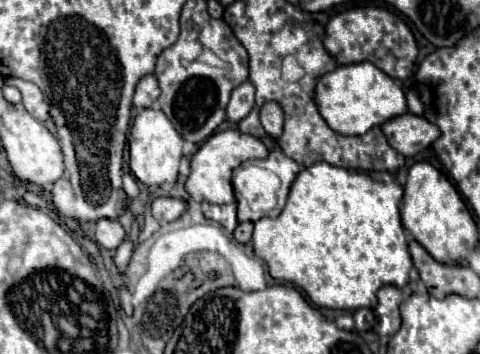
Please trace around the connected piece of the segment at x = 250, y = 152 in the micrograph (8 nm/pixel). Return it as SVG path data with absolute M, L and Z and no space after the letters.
M237 128L217 132L209 140L205 140L203 146L193 154L191 174L189 174L187 182L185 182L185 190L197 202L231 204L231 202L235 202L235 194L233 194L233 186L231 186L231 172L245 160L267 158L267 152L269 150L265 148L265 144L259 138L243 134Z

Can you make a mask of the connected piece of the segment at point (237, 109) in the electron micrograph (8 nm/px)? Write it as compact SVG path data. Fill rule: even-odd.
M245 80L231 92L231 100L227 104L227 118L231 122L241 122L255 104L255 86Z

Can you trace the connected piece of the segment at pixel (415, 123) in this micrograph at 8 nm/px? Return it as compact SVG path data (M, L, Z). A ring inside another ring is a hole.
M403 114L387 120L383 124L383 132L389 144L407 158L427 150L441 136L441 130L435 124L415 114Z

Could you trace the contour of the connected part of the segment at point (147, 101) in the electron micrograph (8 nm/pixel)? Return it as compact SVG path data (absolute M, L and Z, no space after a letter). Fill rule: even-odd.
M147 74L139 80L139 84L135 88L133 106L135 108L149 108L159 98L159 94L161 94L161 90L159 90L159 82L157 82L155 74Z

